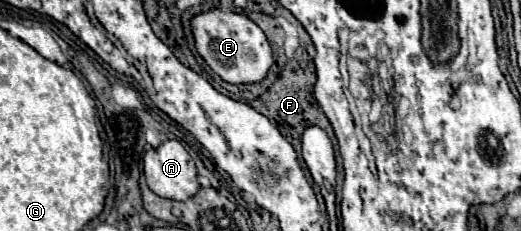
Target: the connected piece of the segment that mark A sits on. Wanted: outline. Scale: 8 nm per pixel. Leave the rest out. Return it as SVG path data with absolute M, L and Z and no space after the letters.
M168 139L144 155L144 175L148 187L166 199L186 201L200 189L194 159L176 139Z

